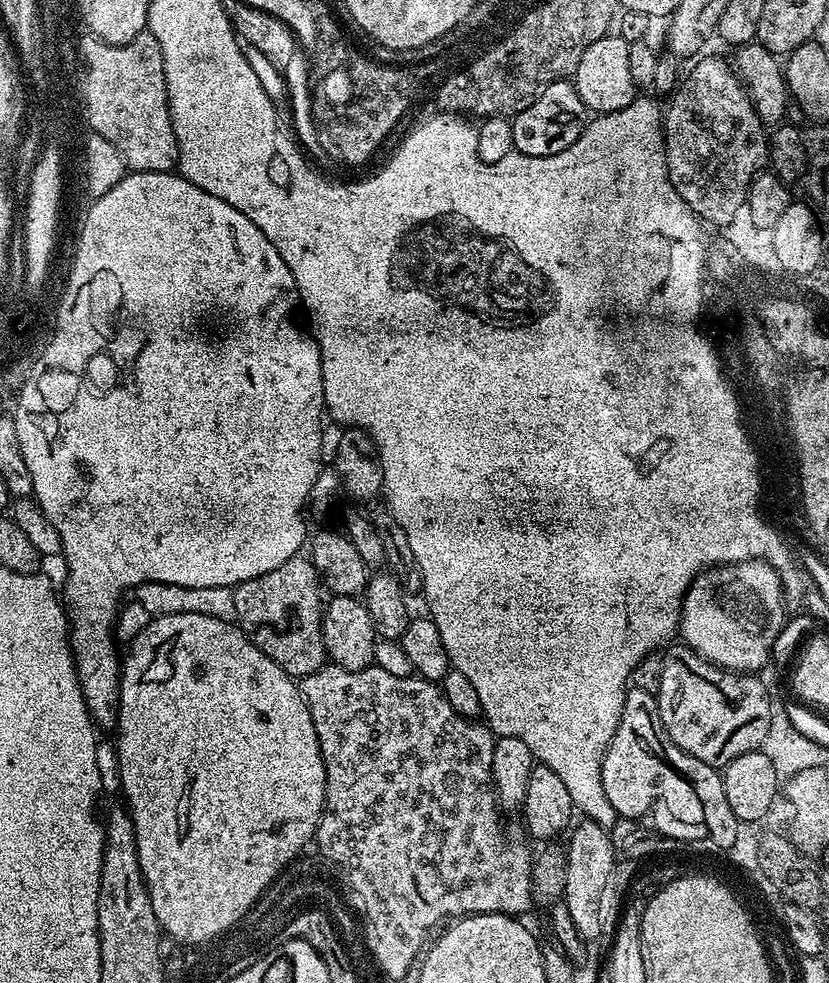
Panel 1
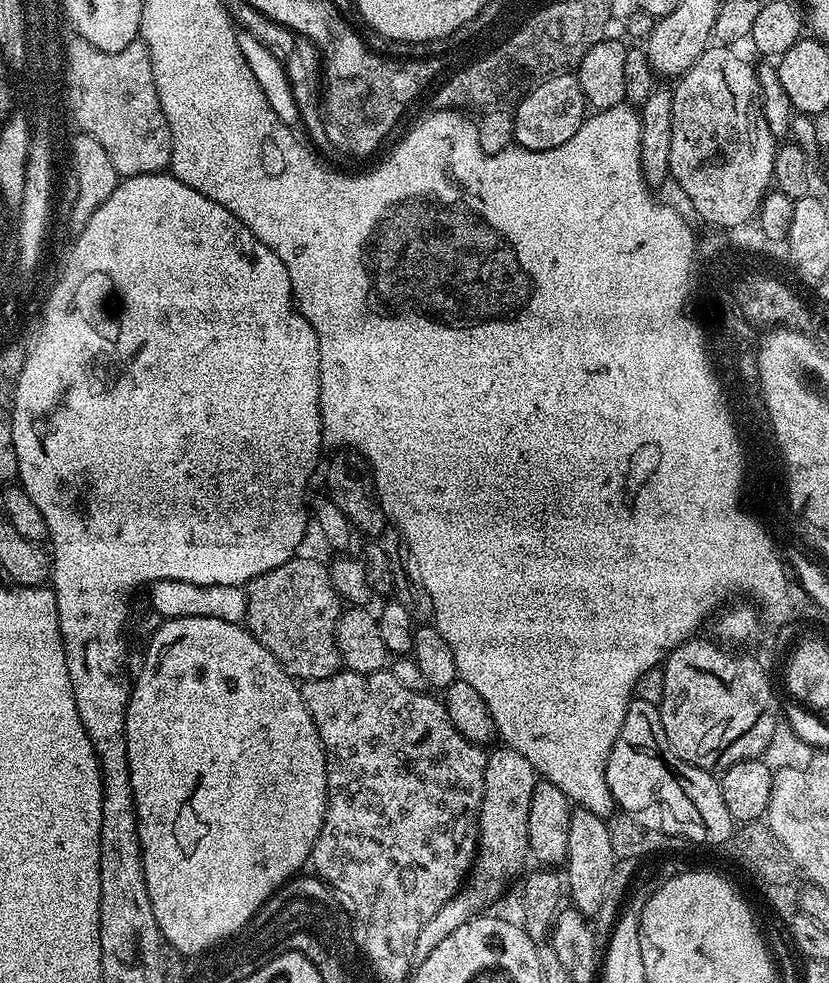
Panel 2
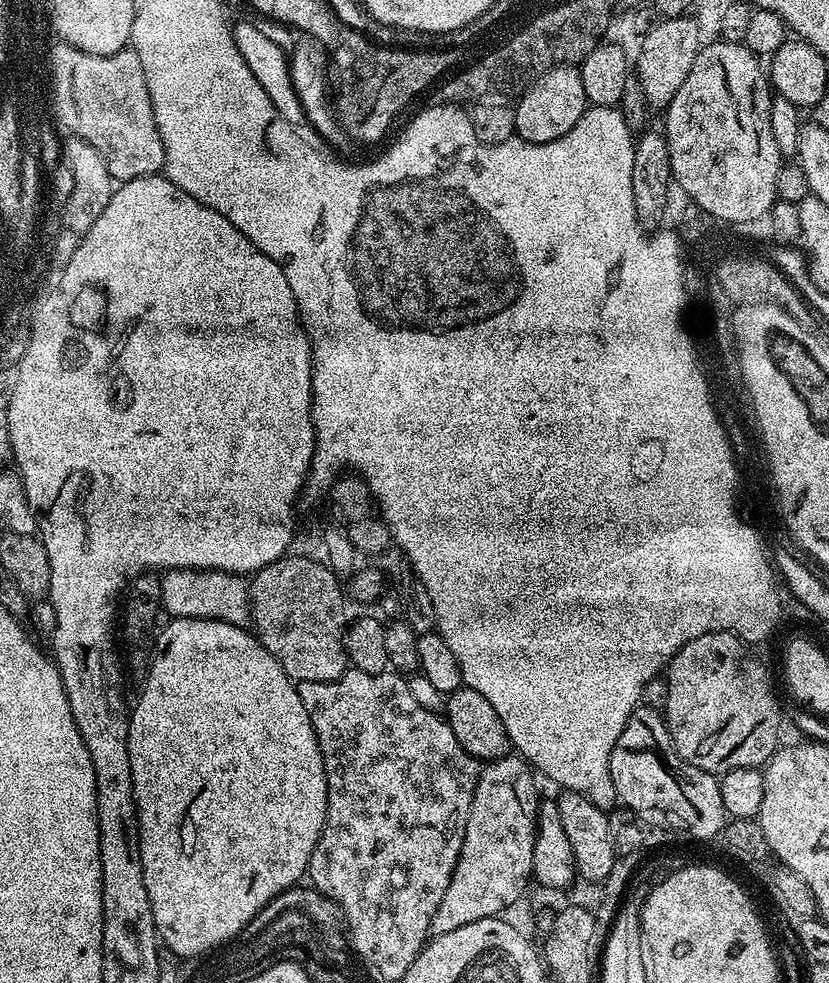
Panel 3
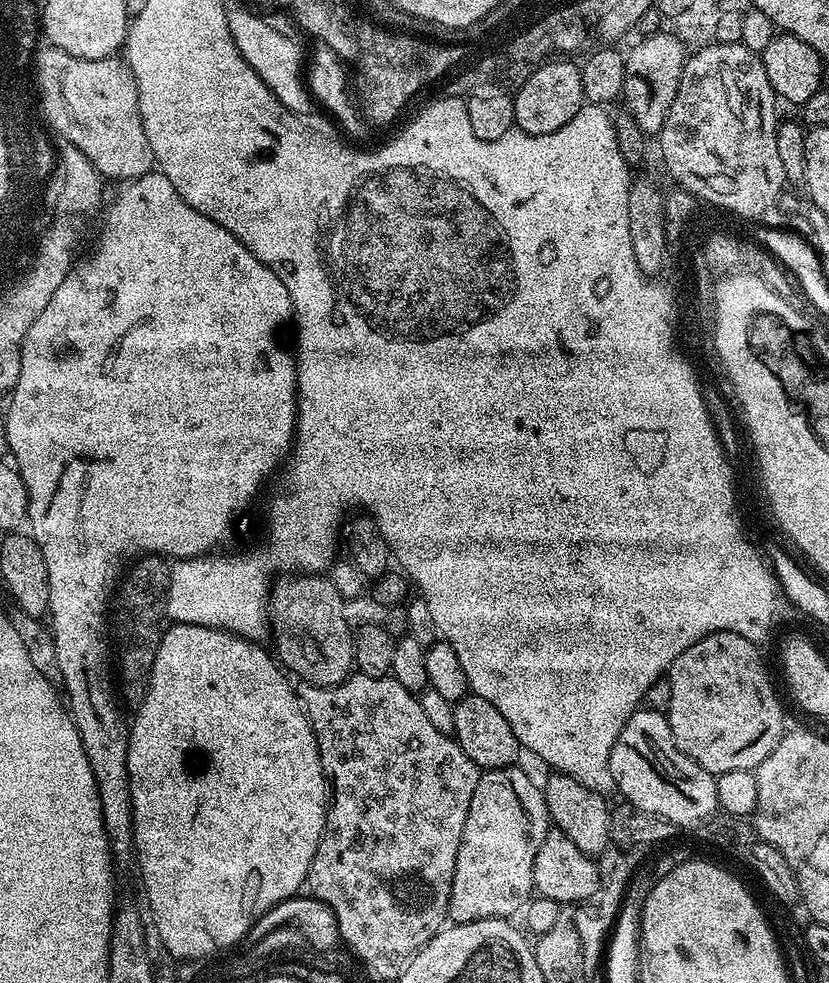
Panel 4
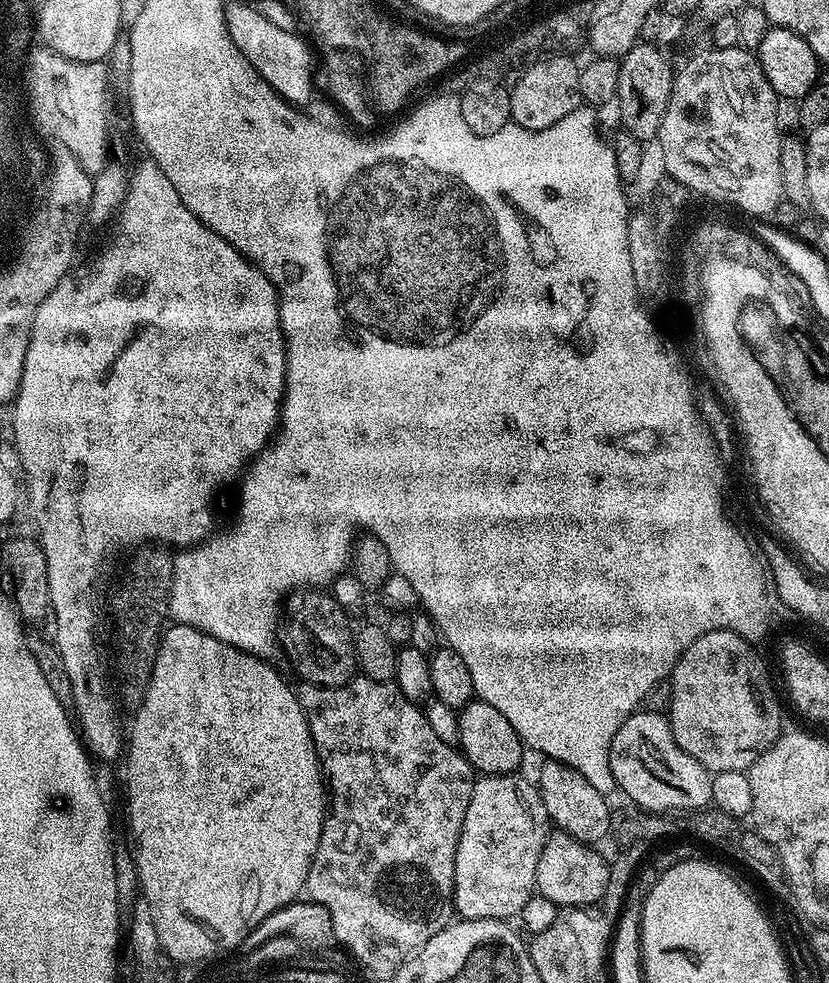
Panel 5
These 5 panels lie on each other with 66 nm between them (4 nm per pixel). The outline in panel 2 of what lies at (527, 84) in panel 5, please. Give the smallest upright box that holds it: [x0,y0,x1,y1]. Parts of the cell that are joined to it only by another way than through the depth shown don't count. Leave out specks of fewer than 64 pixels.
[512,71,586,152]

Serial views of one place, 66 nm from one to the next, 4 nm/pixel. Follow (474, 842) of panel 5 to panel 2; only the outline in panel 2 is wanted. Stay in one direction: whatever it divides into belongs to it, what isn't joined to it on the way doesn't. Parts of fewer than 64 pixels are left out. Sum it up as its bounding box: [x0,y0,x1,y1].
[413,746,538,965]

